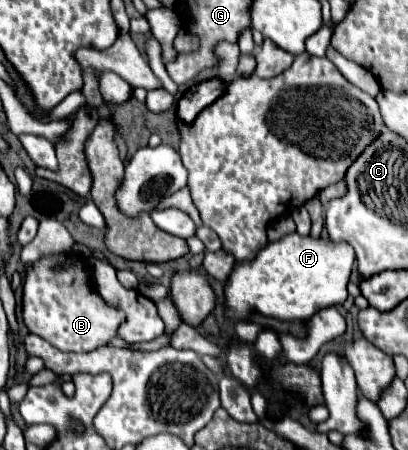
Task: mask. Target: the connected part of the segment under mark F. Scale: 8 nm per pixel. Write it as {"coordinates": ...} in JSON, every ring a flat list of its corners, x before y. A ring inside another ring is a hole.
{"coordinates":[[291,232,277,242,267,244,251,262,239,262,225,286,225,302,227,302,227,318,233,320,247,320,249,314,259,310,263,316,271,316,277,320,309,320,315,312,343,304,347,300,347,284,355,264,355,250,347,242,333,242,313,236,301,236]]}

